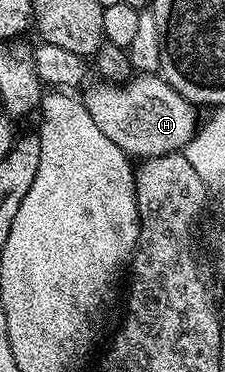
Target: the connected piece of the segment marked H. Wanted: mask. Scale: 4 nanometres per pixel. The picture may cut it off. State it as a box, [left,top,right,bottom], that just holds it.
[83,74,198,160]

